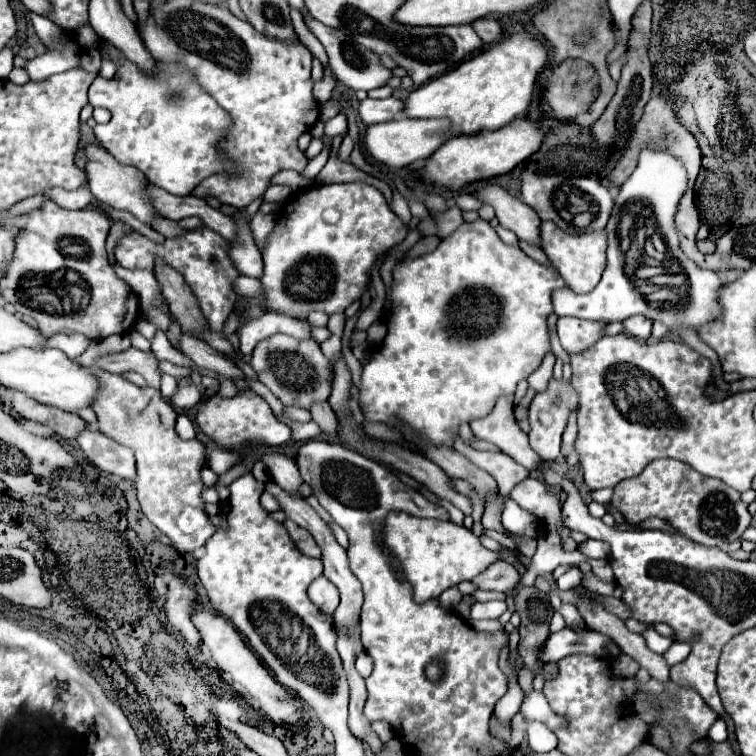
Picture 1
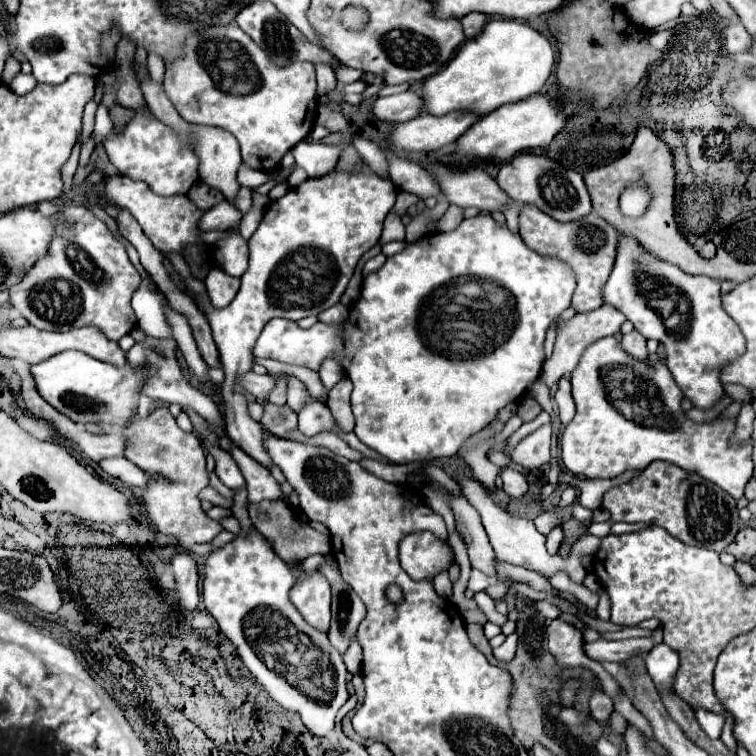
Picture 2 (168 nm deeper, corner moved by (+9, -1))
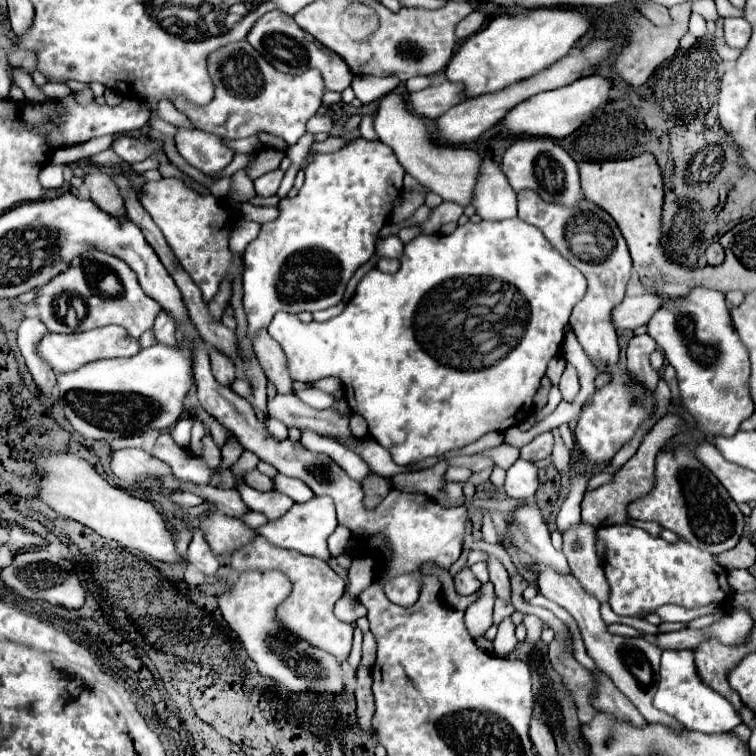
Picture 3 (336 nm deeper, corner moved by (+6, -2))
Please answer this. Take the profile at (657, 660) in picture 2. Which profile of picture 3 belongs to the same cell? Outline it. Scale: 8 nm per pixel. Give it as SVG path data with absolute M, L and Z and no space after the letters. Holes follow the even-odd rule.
M677 650L677 652L662 652L659 668L659 690L653 700L655 708L667 712L675 720L679 720L687 730L697 730L705 734L723 734L733 730L741 724L741 716L733 710L733 706L717 692L705 688L701 684L691 650Z

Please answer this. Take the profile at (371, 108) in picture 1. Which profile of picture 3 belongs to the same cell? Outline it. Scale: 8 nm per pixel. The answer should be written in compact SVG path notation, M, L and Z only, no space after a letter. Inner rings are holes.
M447 80L437 86L429 86L425 90L413 92L407 98L407 104L417 116L431 120L447 112L457 102L461 102L461 88L457 88L457 84L449 84Z

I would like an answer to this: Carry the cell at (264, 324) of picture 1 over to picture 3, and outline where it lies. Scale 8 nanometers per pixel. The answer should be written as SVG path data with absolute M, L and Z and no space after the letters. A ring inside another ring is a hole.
M509 218L509 220L481 220L481 222L467 222L463 226L457 226L457 230L449 236L443 234L419 234L411 242L405 244L401 268L395 274L383 274L377 268L371 268L361 282L357 284L355 296L347 302L343 314L327 320L327 322L309 322L303 324L295 314L287 312L277 312L273 322L269 324L269 336L283 348L289 366L293 372L293 378L305 384L317 382L327 376L337 376L345 384L345 394L347 394L347 404L353 412L359 412L367 424L369 424L369 436L377 440L383 448L387 448L393 456L393 460L401 466L417 464L429 456L441 456L453 448L463 448L475 440L479 440L483 434L497 430L503 432L511 426L517 426L523 422L527 416L531 416L531 406L533 406L533 394L539 388L541 378L545 376L547 362L561 352L561 342L563 342L563 326L569 320L569 314L573 306L583 298L585 294L585 276L569 264L543 236L541 230L533 228L531 224L525 224L519 218ZM485 294L485 308L477 304L477 298Z

